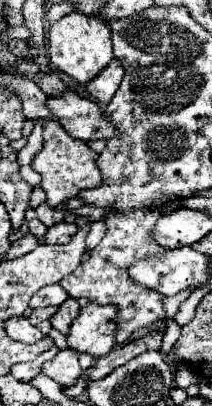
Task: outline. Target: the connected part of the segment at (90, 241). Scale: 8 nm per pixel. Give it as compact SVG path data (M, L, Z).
M100 220L100 222L94 222L94 224L90 226L88 238L86 238L86 246L88 246L88 250L92 250L92 248L104 238L104 232L106 232L106 224L102 224L102 220Z

